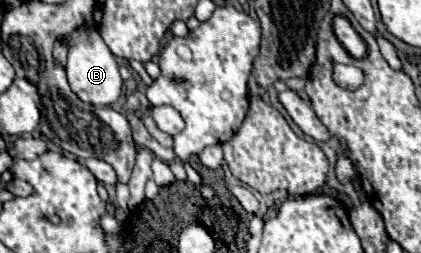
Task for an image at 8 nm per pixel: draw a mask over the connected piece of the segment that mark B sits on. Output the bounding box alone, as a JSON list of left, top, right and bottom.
[66,30,122,106]

